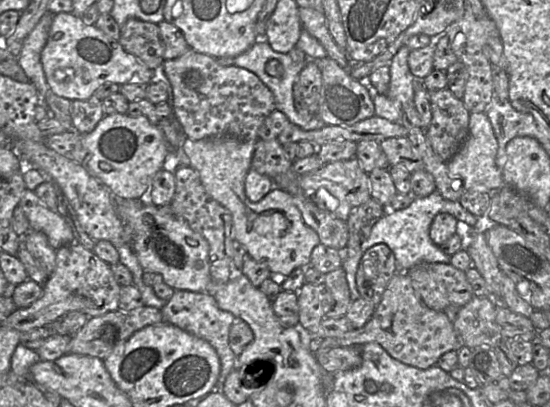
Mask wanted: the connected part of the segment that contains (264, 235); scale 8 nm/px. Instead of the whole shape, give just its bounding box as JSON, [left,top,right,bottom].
[182,137,319,277]

